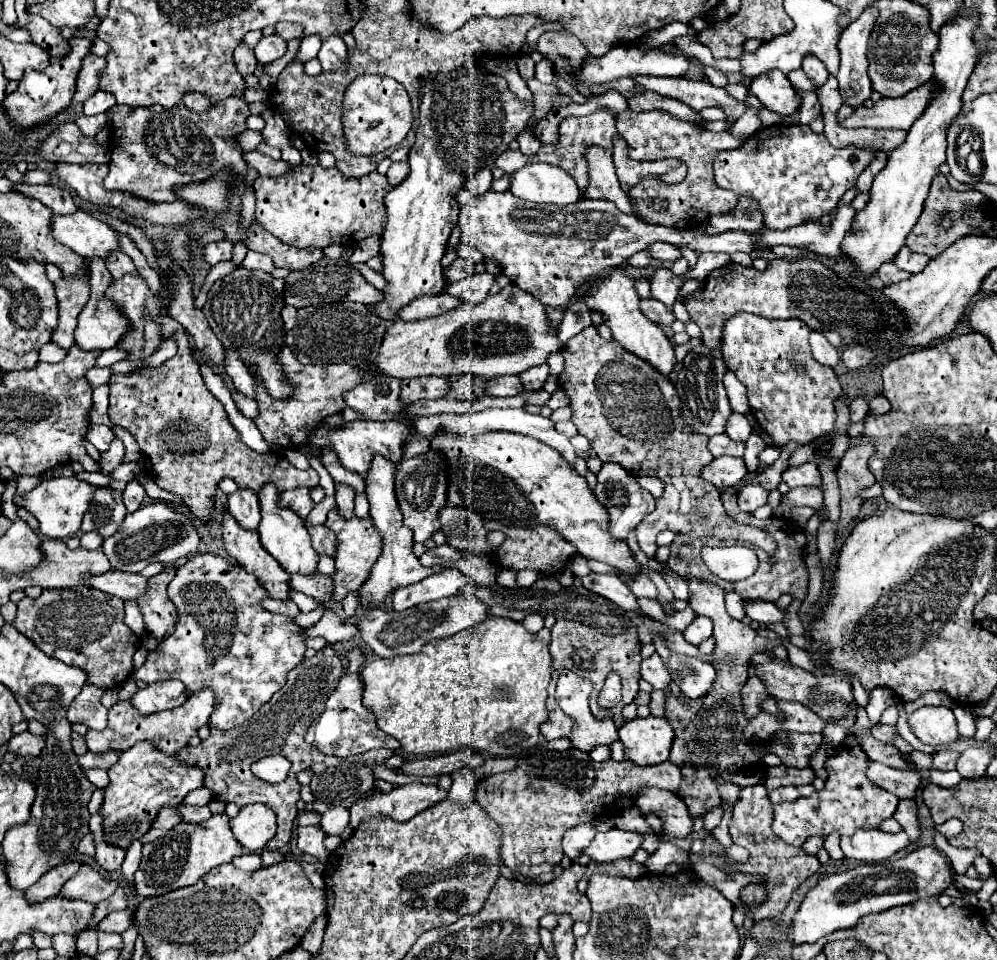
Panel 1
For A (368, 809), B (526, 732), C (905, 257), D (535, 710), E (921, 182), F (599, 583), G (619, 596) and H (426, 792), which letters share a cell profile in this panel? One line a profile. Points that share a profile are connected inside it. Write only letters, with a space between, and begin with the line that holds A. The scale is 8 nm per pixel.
A H
B D
C
E
F G

